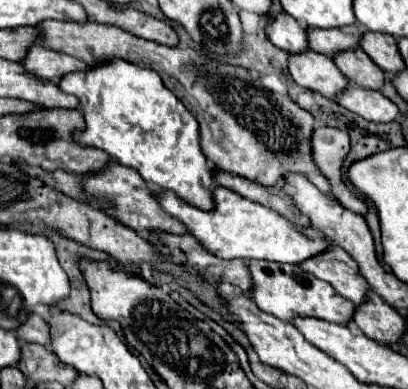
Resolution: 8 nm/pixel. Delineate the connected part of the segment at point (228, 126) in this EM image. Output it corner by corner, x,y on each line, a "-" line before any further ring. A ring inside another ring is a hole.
47,20
41,24
41,32
43,46
75,56
89,66
103,64
111,58
123,58
131,64
155,70
163,84
197,118
201,128
201,148
217,170
247,178
261,186
275,186
289,172
299,172
303,176
319,172
311,152
315,118
299,108
289,96
259,86
259,80
249,70
211,60
191,48
171,48
141,40
117,26
97,22
75,24
-
219,124
223,134
219,134

